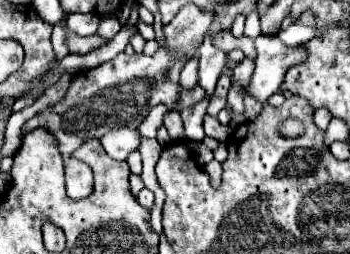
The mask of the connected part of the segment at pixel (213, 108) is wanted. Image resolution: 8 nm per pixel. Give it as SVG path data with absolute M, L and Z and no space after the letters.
M222 74L218 80L218 86L214 90L214 96L208 102L208 114L210 116L218 116L218 112L226 106L226 96L228 96L228 88L230 88L230 76Z

